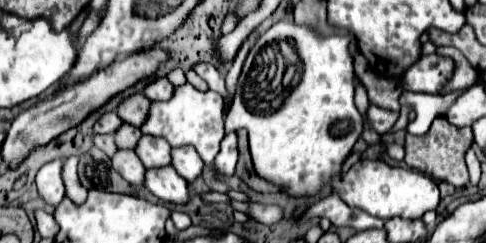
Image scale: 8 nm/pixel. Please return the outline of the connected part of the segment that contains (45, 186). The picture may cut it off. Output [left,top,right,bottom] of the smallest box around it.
[35,160,65,206]

